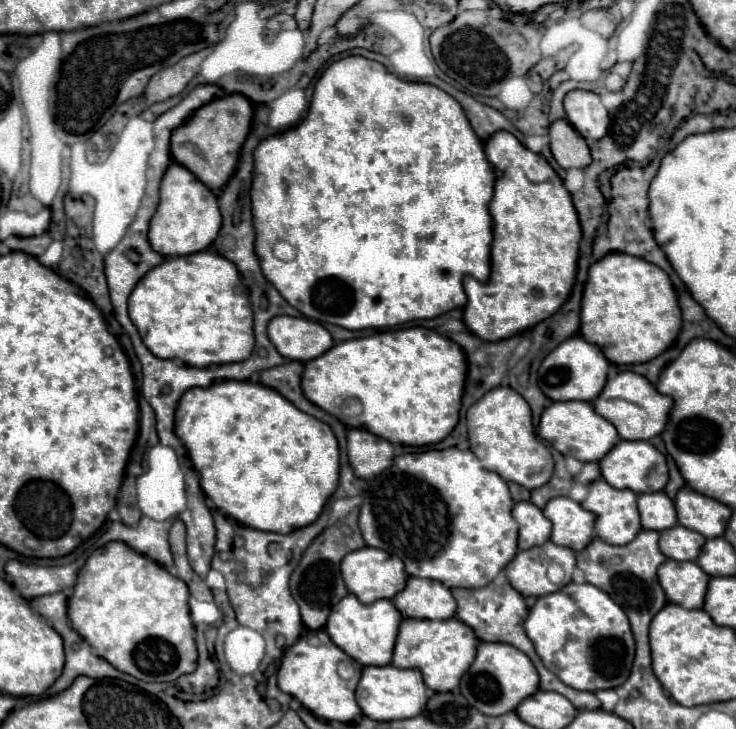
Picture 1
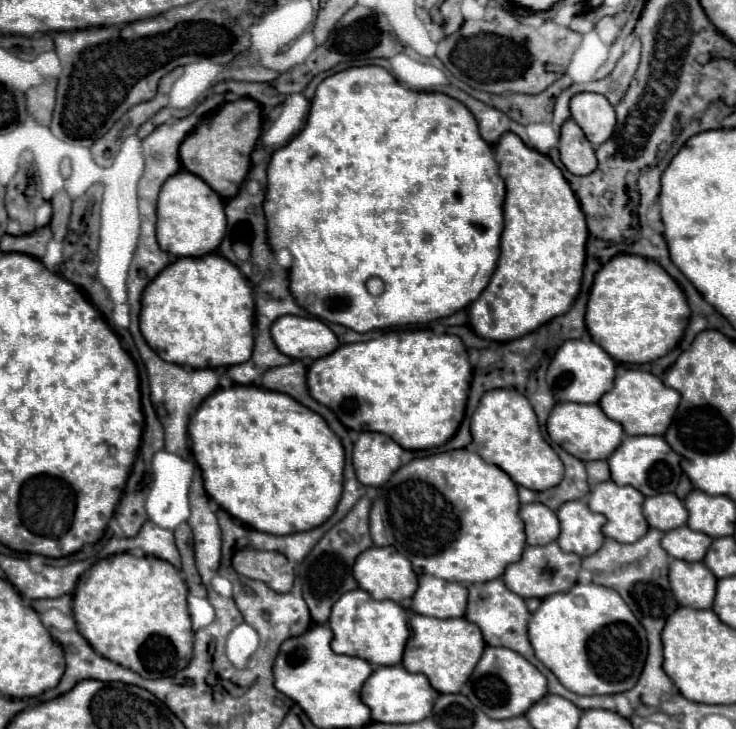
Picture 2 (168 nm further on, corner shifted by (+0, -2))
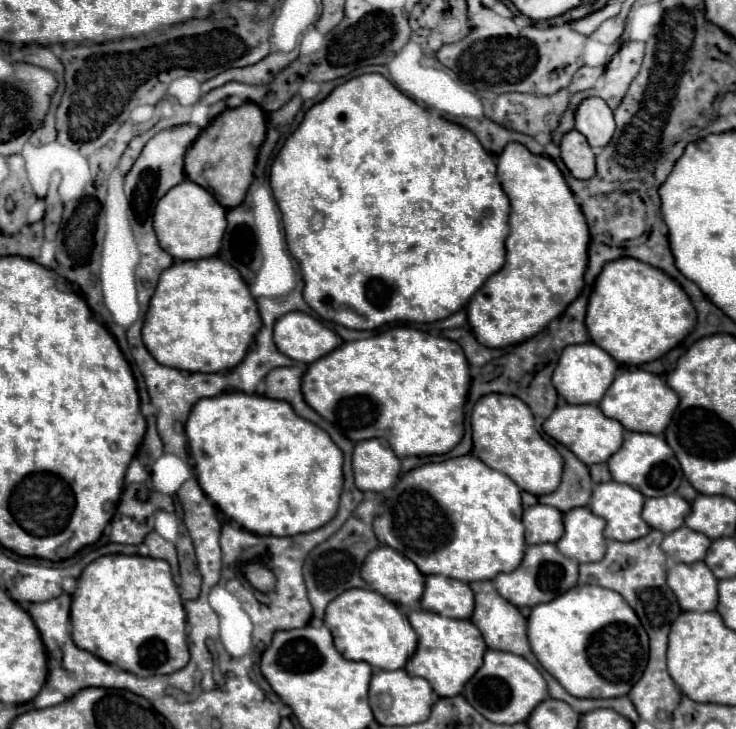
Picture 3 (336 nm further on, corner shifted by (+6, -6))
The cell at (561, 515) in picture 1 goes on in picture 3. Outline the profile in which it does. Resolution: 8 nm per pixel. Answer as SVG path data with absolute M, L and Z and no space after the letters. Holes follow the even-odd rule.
M574 508L564 514L564 536L556 542L558 550L576 562L598 562L606 554L604 518L592 514L588 508Z

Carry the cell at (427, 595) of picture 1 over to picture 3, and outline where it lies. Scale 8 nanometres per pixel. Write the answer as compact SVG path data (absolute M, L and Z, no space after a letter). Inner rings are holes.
M432 574L426 578L420 606L448 618L470 618L474 610L474 594L466 582Z

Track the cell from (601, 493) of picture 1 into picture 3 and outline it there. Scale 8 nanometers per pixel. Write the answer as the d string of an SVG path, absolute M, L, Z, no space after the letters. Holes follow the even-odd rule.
M610 480L594 486L588 508L608 522L604 530L608 540L630 542L650 532L650 526L640 516L642 506L644 496L636 488Z

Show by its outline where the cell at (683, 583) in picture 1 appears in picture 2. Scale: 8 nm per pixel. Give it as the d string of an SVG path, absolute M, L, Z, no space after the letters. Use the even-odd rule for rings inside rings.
M674 560L668 572L670 588L680 606L712 608L716 578L702 562Z

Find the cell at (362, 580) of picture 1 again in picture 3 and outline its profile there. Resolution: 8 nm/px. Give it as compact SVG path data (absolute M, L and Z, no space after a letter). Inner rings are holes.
M380 546L368 554L362 578L370 590L380 592L396 604L418 604L424 594L424 574L420 574L412 560L390 546Z

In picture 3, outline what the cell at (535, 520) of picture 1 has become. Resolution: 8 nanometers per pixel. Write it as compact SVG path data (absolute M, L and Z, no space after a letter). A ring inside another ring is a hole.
M534 504L524 510L524 526L526 526L526 544L544 544L558 542L560 534L564 534L564 514L554 506Z

